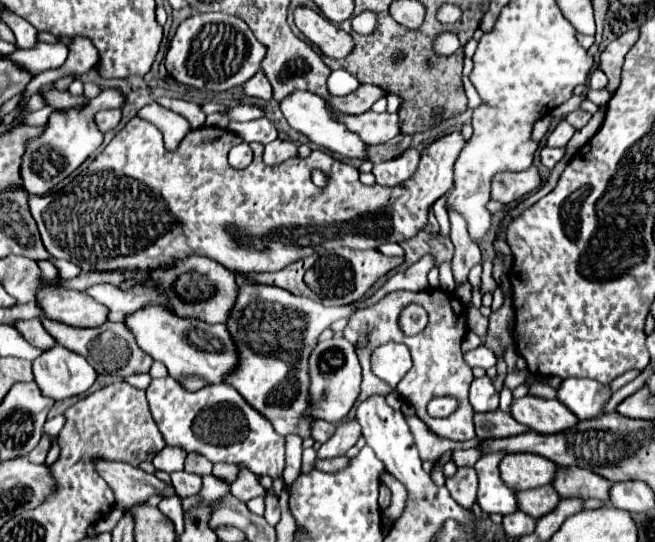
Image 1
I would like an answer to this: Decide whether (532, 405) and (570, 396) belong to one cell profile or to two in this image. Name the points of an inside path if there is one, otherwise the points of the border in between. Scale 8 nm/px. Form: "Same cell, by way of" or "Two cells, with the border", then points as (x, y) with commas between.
Two cells, with the border (556, 397), (557, 400), (560, 400), (571, 412), (573, 412), (573, 414), (575, 414), (575, 416), (577, 416), (577, 418), (579, 418), (580, 421)

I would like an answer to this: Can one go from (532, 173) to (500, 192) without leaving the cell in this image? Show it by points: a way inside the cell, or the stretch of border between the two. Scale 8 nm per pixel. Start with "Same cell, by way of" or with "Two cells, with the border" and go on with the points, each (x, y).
Same cell, by way of (521, 186)

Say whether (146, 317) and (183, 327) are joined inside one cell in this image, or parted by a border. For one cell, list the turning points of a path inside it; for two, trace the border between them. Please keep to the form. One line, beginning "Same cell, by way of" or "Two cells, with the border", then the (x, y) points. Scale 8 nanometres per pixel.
Same cell, by way of (164, 317)

